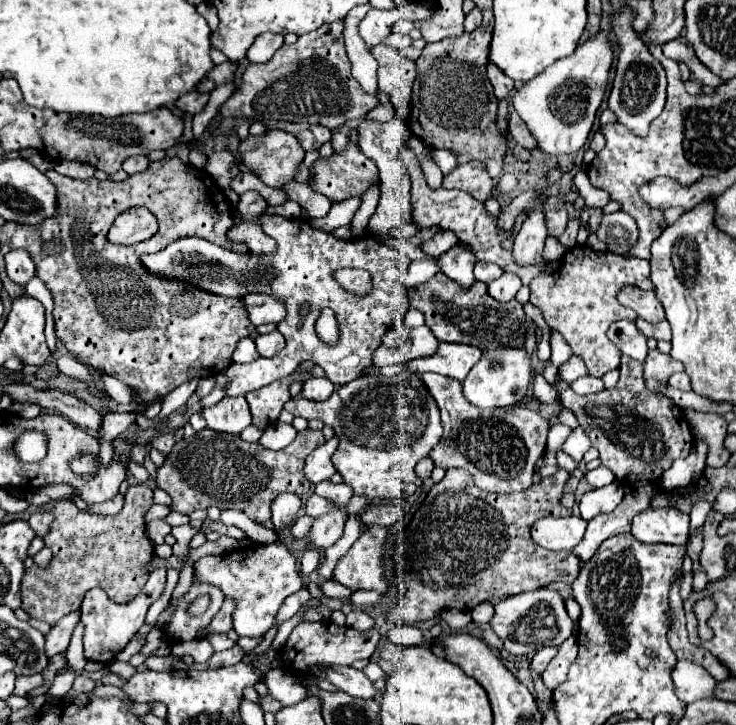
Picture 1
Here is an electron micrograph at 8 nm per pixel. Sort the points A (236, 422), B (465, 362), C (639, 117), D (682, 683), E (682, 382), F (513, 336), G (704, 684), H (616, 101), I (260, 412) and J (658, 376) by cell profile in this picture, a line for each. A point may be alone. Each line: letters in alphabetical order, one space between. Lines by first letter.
A
B
C H
D G
E
F
I
J

